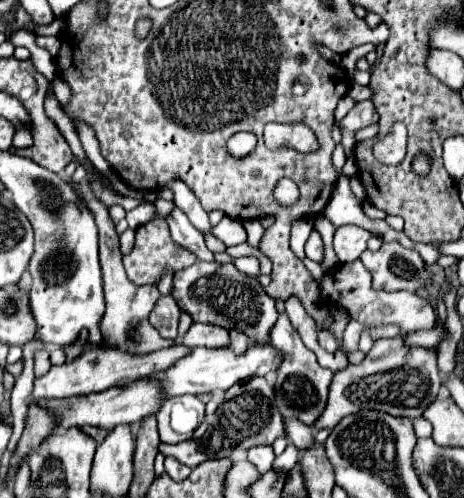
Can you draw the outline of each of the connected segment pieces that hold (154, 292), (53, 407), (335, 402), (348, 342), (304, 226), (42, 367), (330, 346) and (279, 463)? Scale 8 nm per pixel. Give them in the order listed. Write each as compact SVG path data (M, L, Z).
M69 180L69 184L73 186L75 192L79 192L77 196L81 198L81 202L89 208L89 212L95 218L97 230L99 230L99 260L101 260L101 270L103 270L103 288L105 288L105 316L101 320L101 334L105 336L105 340L125 352L133 352L133 354L145 354L151 350L159 350L159 348L169 348L171 344L175 344L173 340L161 338L159 332L149 324L149 312L153 310L155 300L159 298L159 290L157 286L137 286L131 284L125 276L125 268L123 268L123 254L119 250L119 234L115 232L115 224L109 216L109 206L105 206L87 184L77 184L73 180Z
M133 384L131 388L107 388L89 396L71 396L65 400L39 400L37 406L51 412L57 418L55 432L63 432L71 426L99 426L105 430L115 428L117 424L133 424L149 416L151 412L159 412L163 396L159 396L159 388L155 384Z
M403 336L381 338L365 354L361 364L349 364L345 370L335 372L329 402L323 416L315 422L317 428L333 428L341 418L359 410L379 410L391 416L419 418L427 406L437 398L441 386L437 368L437 350L413 346L409 348Z
M351 320L345 328L345 334L343 334L343 346L349 350L349 352L355 352L357 350L357 342L359 342L359 336L363 332L363 324Z
M297 218L297 220L293 220L293 226L291 226L291 250L295 252L295 256L299 260L305 258L303 246L305 246L311 230L313 230L313 220L311 218Z
M37 350L35 356L33 356L33 360L35 360L35 374L37 374L37 376L43 376L43 374L51 368L49 352L47 352L47 350Z
M325 328L319 330L319 346L323 350L327 350L327 352L335 352L337 350L337 342L335 342L333 334L329 330L325 330Z
M288 444L283 453L275 458L273 469L288 472L298 464L299 460L299 450L293 444Z

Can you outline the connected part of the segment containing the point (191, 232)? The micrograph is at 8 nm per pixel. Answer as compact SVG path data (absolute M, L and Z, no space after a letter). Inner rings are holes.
M175 208L169 218L167 218L167 224L171 228L171 236L173 240L183 246L185 250L189 252L195 252L195 256L199 260L213 260L213 252L205 246L205 240L203 240L203 234L187 220L187 216Z

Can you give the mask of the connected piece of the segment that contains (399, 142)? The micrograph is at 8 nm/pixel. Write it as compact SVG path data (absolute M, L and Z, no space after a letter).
M393 124L389 134L379 139L373 146L373 153L378 154L378 161L386 165L398 165L405 158L407 128L403 124Z

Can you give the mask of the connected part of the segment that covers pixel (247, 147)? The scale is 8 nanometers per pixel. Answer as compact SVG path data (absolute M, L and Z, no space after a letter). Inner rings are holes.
M239 132L235 136L231 136L229 140L229 152L233 156L247 156L247 152L251 152L251 148L255 148L257 138L249 132Z

